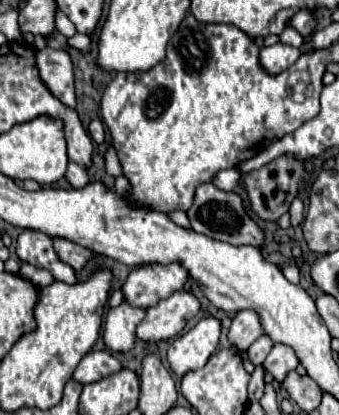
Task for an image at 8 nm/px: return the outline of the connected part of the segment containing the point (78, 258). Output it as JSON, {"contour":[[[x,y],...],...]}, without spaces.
{"contour":[[[54,237],[54,249],[56,249],[58,257],[64,263],[68,263],[70,267],[74,267],[76,271],[84,269],[84,265],[96,255],[94,251],[84,249],[84,247],[80,247],[80,245],[76,245],[76,243],[68,241],[68,239],[62,239],[62,237]]]}

